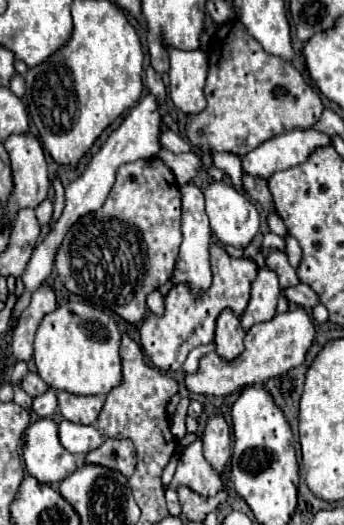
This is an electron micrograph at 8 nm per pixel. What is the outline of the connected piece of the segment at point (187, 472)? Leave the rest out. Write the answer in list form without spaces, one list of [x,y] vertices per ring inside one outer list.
[[[195,439],[181,455],[177,463],[177,471],[171,487],[179,485],[191,487],[195,493],[203,497],[213,497],[223,489],[223,477],[213,469],[213,465],[203,457],[201,439]]]

